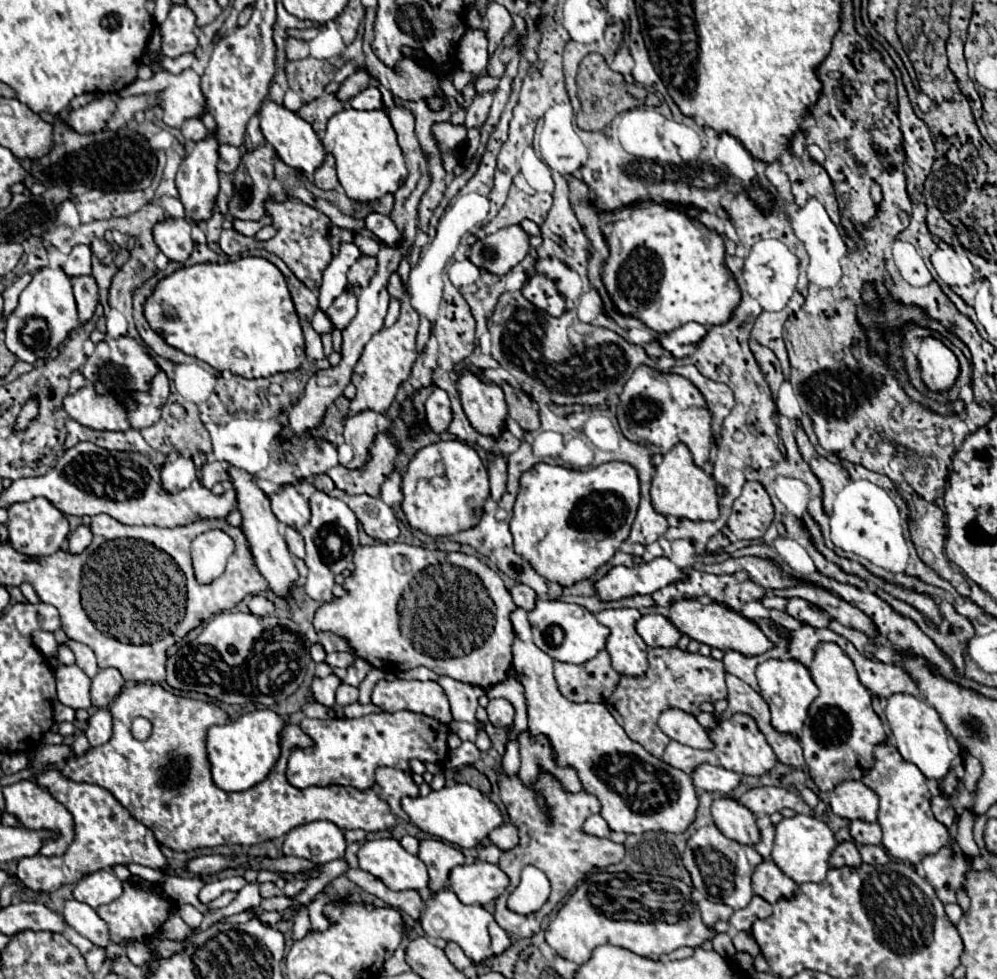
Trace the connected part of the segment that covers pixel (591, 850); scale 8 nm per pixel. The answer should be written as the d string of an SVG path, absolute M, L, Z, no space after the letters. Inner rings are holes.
M501 768L497 770L497 784L499 784L499 796L507 808L509 820L519 832L519 844L511 850L505 850L499 858L499 868L509 876L511 884L505 888L505 894L501 894L497 898L495 920L513 938L531 938L533 934L539 932L541 920L557 906L557 902L571 888L575 888L575 884L587 872L591 872L597 866L619 864L625 856L625 846L605 840L605 838L589 836L583 832L585 820L591 814L601 812L601 802L597 802L597 798L593 798L593 794L589 794L583 788L581 788L581 792L571 794L561 786L561 782L557 782L557 778L553 778L553 774L545 774L545 772L541 772L539 778L531 786L525 786L517 774L507 776L507 774L503 774ZM537 796L543 798L543 804L537 804ZM527 864L533 864L541 872L545 872L545 876L551 882L551 896L543 904L543 908L539 908L537 912L517 914L507 908L507 898L517 888L519 874Z

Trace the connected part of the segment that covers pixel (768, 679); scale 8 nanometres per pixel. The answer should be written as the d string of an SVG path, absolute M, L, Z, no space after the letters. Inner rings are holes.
M793 658L791 660L765 660L763 664L757 666L755 674L757 674L757 680L759 680L761 696L765 698L765 702L771 708L773 726L779 732L799 734L803 720L807 718L807 708L819 694L807 666L803 666L801 662L797 662Z

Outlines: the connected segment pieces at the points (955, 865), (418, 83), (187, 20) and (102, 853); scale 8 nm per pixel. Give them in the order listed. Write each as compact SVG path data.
M943 846L937 854L929 854L921 860L927 882L935 888L943 904L955 902L955 890L965 884L965 872L969 872L969 860L963 852Z
M367 10L367 20L365 20L365 36L363 36L363 52L365 52L365 62L367 62L367 72L379 78L381 82L387 82L389 90L403 98L403 100L421 100L423 96L435 92L439 88L439 78L429 72L427 68L415 64L409 58L403 58L397 62L397 66L389 68L385 66L371 50L373 42L373 18L375 10Z
M173 4L169 16L159 24L161 34L161 52L165 56L181 56L197 48L195 36L195 14L185 4Z
M49 768L35 774L35 784L47 790L59 804L63 804L71 816L75 826L75 838L69 844L67 852L61 856L43 856L35 854L33 858L21 858L17 862L15 876L31 890L35 892L55 892L63 884L77 884L83 876L97 872L97 870L109 870L115 864L129 864L137 862L155 870L165 870L167 860L159 852L159 842L155 840L153 832L137 822L115 798L109 794L109 790L87 784L87 782L73 782L65 778L59 770Z

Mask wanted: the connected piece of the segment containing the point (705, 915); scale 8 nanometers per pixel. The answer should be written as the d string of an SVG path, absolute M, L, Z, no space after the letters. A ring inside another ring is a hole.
M701 900L697 902L699 910L701 910L701 918L705 924L715 924L717 920L729 920L733 914L733 908L725 906L725 904L715 904L709 900Z

